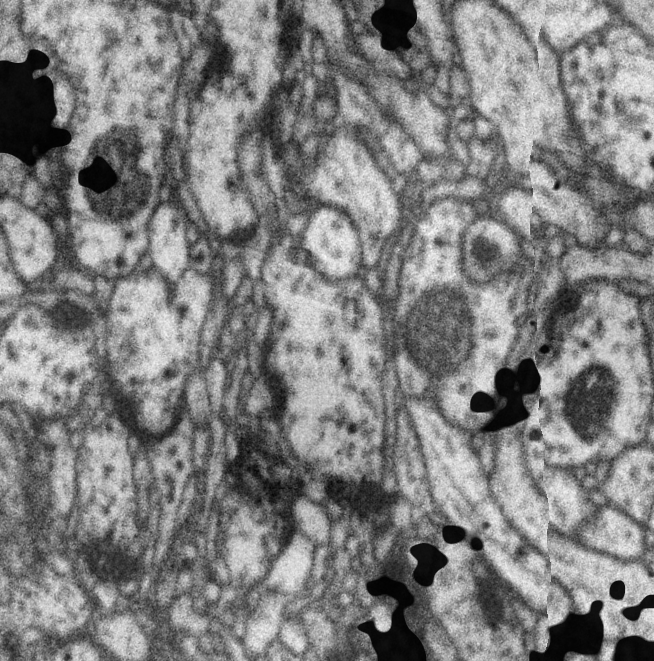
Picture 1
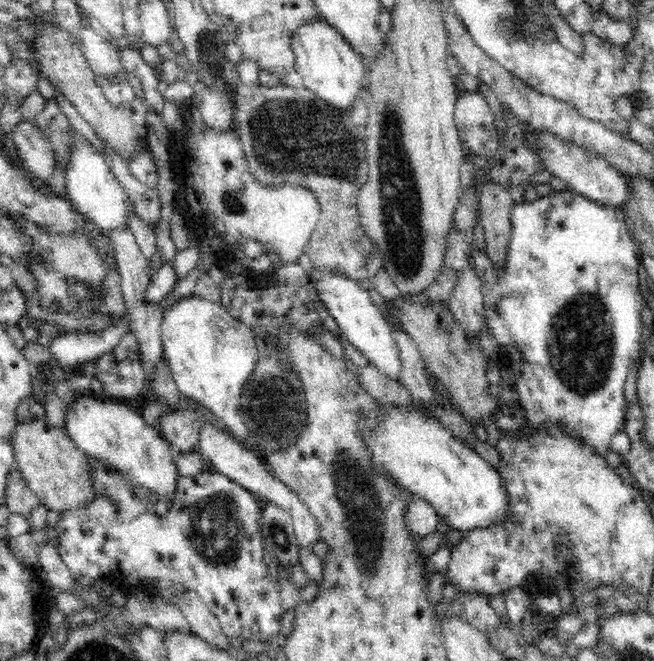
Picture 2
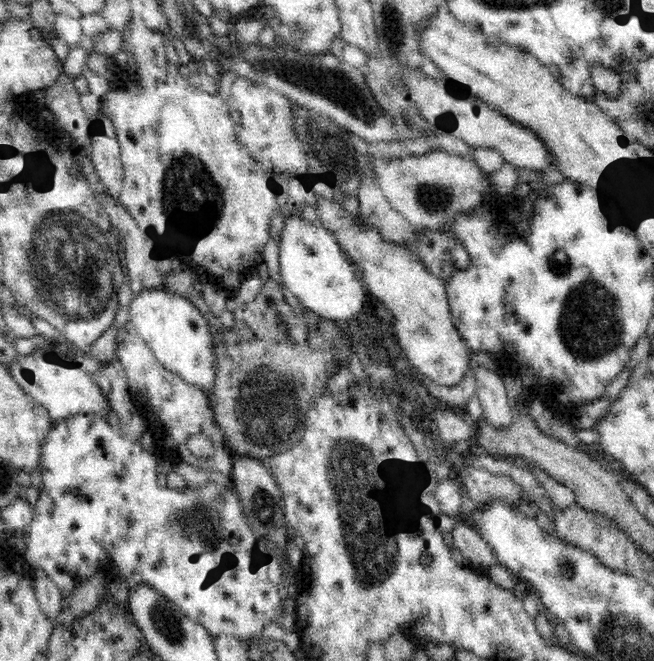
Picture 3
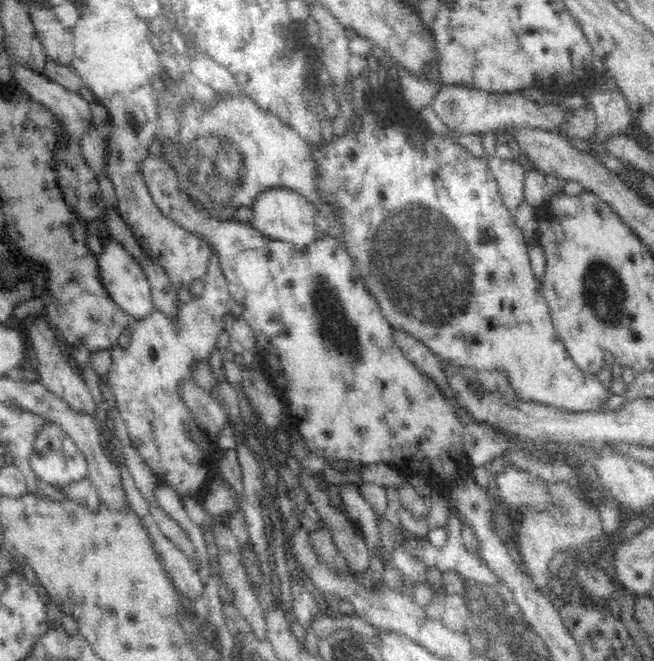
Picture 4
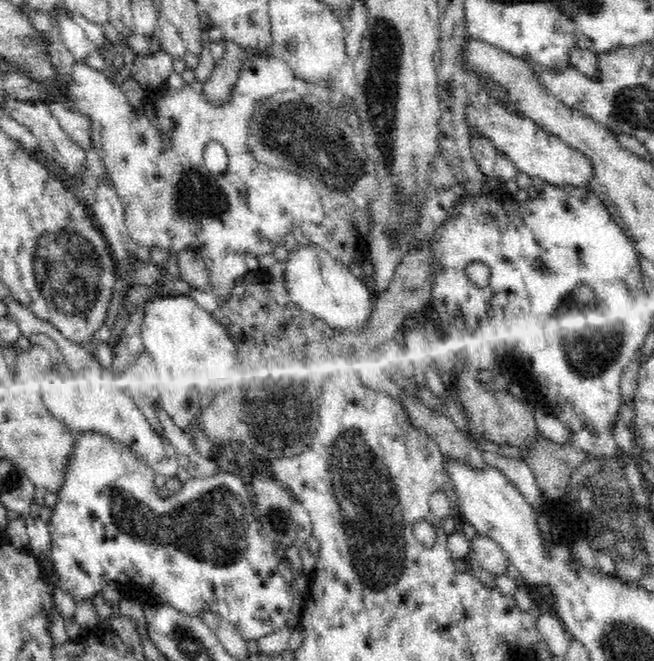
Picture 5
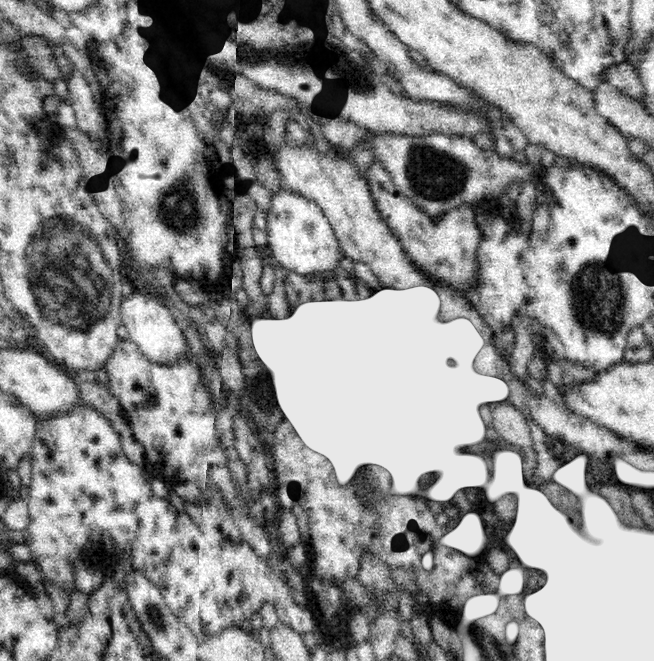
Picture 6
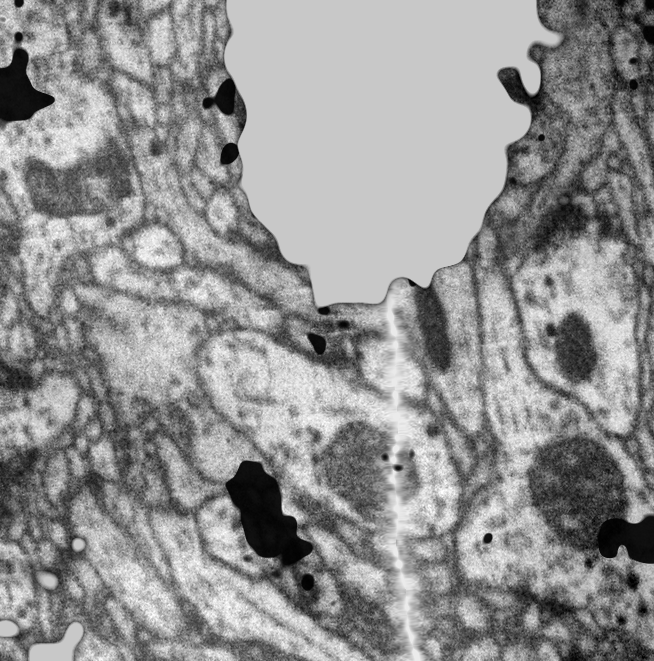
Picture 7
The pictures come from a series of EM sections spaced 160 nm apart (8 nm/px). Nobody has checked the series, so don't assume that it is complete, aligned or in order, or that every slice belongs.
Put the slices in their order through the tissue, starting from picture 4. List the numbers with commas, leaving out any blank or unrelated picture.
4, 1, 6, 3, 5, 2, 7

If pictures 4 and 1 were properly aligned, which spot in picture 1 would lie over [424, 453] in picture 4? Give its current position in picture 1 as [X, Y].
[366, 498]

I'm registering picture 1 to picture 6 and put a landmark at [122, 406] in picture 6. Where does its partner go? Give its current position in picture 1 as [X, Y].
[115, 320]

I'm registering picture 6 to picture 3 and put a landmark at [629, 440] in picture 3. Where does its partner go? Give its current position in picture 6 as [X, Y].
[630, 426]

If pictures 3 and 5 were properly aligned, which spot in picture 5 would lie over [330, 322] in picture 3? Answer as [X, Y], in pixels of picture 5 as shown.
[323, 323]

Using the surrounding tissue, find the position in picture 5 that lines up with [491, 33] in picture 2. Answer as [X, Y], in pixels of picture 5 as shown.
[484, 34]

